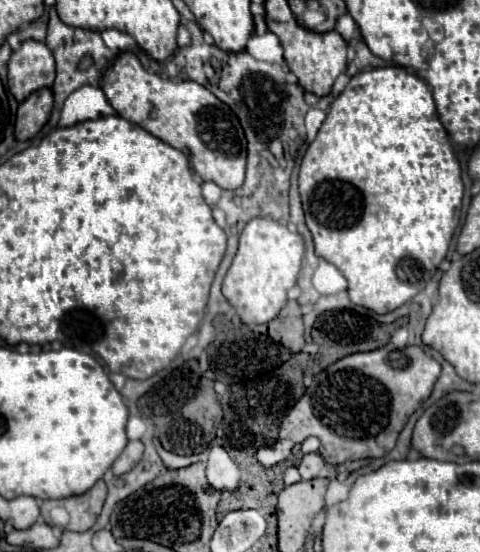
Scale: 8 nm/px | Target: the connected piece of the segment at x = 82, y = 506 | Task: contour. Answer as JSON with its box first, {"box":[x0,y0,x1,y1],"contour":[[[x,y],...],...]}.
{"box":[42,480,106,532],"contour":[[[98,480],[82,496],[72,496],[72,498],[64,498],[64,500],[44,500],[42,516],[50,524],[50,508],[64,508],[70,516],[70,520],[64,528],[74,530],[74,532],[86,532],[94,526],[104,500],[106,500],[106,484],[104,484],[104,480]]]}

